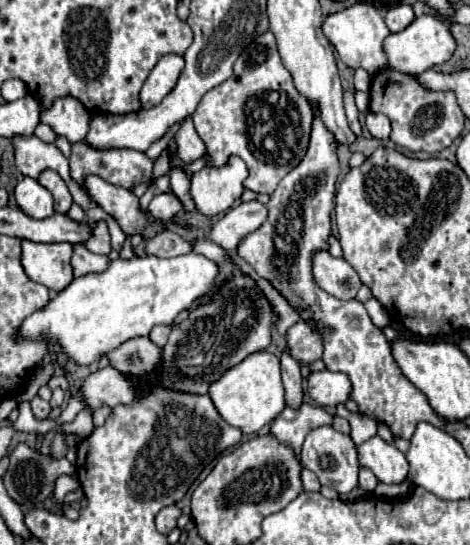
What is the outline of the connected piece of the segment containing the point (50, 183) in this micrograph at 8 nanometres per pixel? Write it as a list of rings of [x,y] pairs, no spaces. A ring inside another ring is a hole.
[[[45,170],[45,172],[41,172],[41,176],[37,178],[37,182],[41,186],[45,186],[53,194],[53,198],[55,198],[55,210],[59,214],[67,214],[67,210],[73,204],[73,198],[71,198],[71,192],[69,192],[67,184],[61,180],[61,176],[55,174],[53,170]]]

